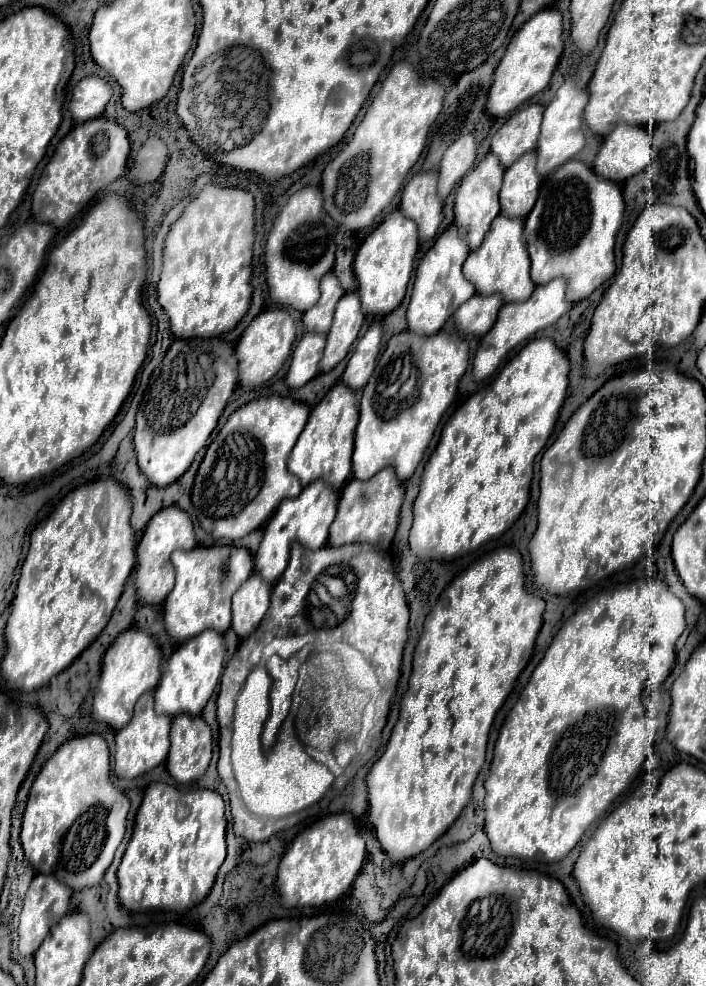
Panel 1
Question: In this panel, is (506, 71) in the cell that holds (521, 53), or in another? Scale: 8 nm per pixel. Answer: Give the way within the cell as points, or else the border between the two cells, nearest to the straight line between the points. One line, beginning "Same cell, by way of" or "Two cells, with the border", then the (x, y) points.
Same cell, by way of (514, 64)

